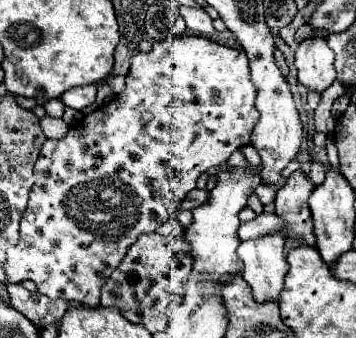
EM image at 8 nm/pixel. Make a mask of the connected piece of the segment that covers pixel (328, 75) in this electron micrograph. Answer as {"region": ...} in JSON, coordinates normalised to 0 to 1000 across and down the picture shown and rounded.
{"region":[[[865,115],[831,145],[831,204],[837,246],[860,263],[904,275],[944,234],[933,145],[916,133],[916,115]]]}

